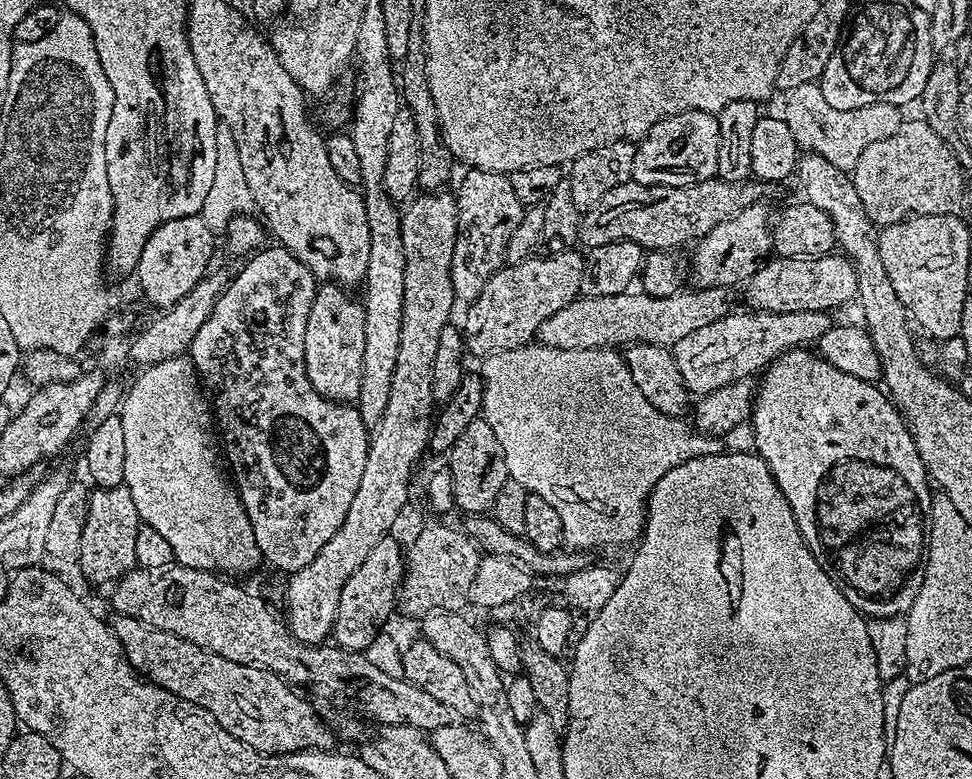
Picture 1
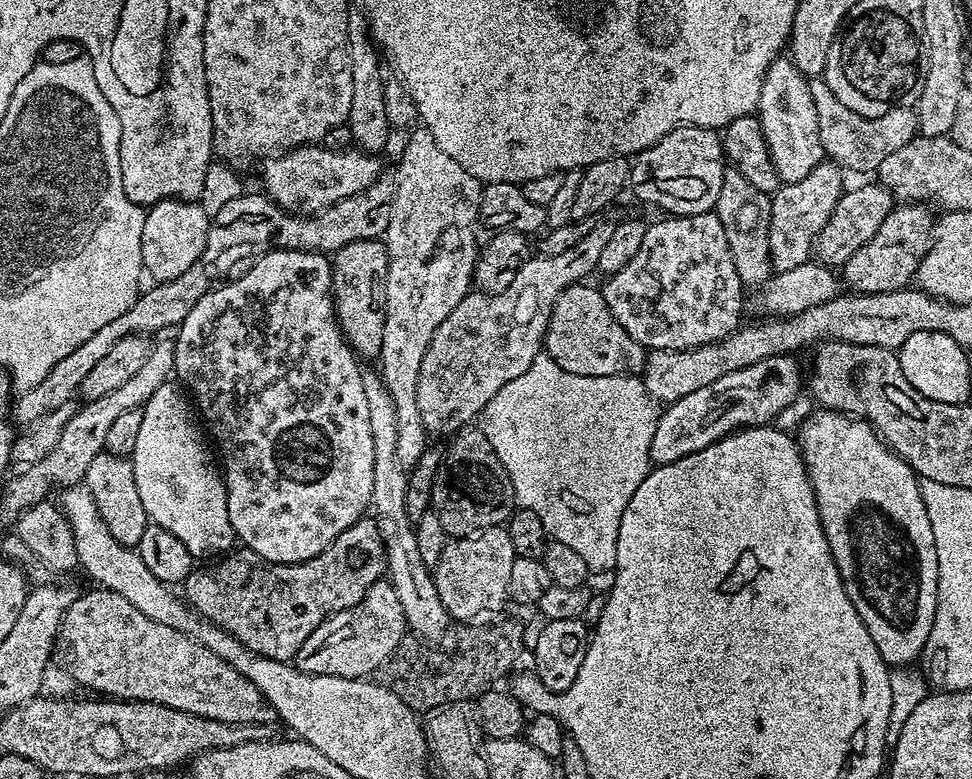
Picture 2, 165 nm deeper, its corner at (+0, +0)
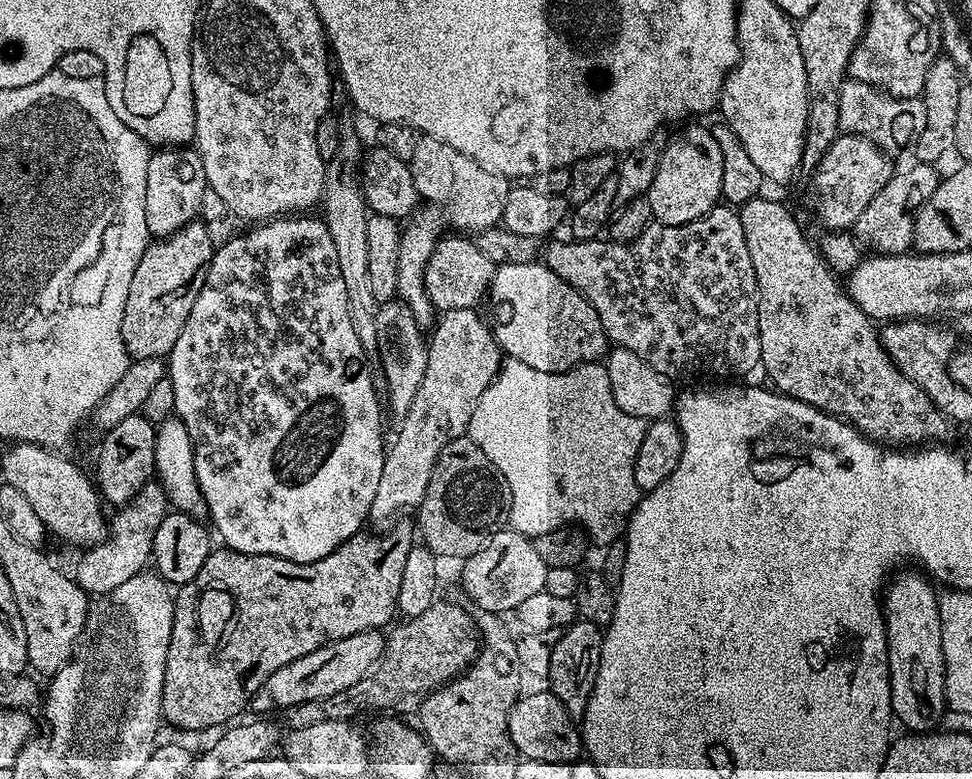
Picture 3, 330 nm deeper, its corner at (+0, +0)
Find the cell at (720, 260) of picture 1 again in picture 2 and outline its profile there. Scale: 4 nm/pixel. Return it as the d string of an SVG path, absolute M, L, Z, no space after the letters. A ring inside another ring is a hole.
M823 162L811 170L806 178L789 184L781 183L780 189L771 193L770 259L776 272L794 270L794 266L809 263L820 232L830 222L840 197L846 191L845 173L840 165Z

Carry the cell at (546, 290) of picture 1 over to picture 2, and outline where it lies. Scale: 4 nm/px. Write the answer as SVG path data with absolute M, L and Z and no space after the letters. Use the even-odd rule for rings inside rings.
M600 222L593 223L589 233L580 242L563 251L562 254L549 257L541 254L529 255L527 262L522 266L522 270L518 270L518 274L514 274L514 282L510 282L510 286L506 286L506 290L501 292L469 291L468 296L462 298L462 302L458 302L458 306L454 306L454 310L450 310L450 318L446 318L446 322L442 322L442 326L438 326L438 330L434 330L434 338L430 338L430 350L426 350L426 358L422 358L422 370L418 374L418 412L422 414L422 426L433 437L444 436L443 438L448 438L451 437L453 432L457 432L459 428L469 427L483 412L484 407L492 401L494 394L498 394L498 390L502 390L502 386L506 386L506 382L514 382L514 378L518 378L518 374L526 374L526 370L530 370L534 358L541 355L544 346L544 335L550 322L550 314L554 310L558 298L570 286L587 281L589 279L588 275L597 271L598 258L602 255L602 250L608 245L610 234L614 234L614 223L597 223Z

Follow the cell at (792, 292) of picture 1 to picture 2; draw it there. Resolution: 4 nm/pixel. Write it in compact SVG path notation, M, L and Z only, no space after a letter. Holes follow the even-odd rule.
M900 202L893 207L892 212L878 226L878 234L853 254L842 265L842 280L848 284L853 293L873 296L883 292L898 292L913 283L922 258L926 258L928 247L932 244L934 231L934 216L920 202Z

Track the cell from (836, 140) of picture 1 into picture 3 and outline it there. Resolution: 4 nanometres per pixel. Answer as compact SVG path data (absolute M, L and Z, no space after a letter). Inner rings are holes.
M845 79L838 94L838 118L841 129L853 136L864 136L886 154L893 154L900 148L900 143L909 136L909 141L916 141L926 128L926 106L920 98L899 100L879 88L866 82Z

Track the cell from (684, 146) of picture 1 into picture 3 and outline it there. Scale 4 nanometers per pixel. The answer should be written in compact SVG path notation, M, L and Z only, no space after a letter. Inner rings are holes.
M711 127L684 128L672 141L669 139L665 143L646 199L659 223L685 224L708 215L711 208L717 207L721 190L722 150L718 150Z

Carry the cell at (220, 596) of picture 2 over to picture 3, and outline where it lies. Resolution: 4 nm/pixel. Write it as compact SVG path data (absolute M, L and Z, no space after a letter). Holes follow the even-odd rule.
M397 519L387 530L377 531L380 532L377 536L364 536L365 534L351 536L349 540L342 542L342 546L338 546L335 552L326 554L326 558L318 558L318 562L299 564L277 556L235 552L233 548L227 546L220 546L213 550L206 558L206 562L202 562L202 570L198 570L198 574L194 574L194 578L190 578L188 584L179 585L174 596L176 609L172 619L172 637L166 654L166 674L160 703L163 719L167 723L169 720L174 727L181 728L184 732L200 732L203 728L214 727L215 724L227 725L237 719L235 716L243 708L247 709L251 705L253 694L260 689L262 682L266 682L266 678L270 678L270 674L274 674L274 670L282 670L282 666L335 640L345 640L359 632L387 629L393 623L392 616L397 615L396 603L398 602L398 589L402 587L402 569L406 566L406 554L410 554L414 546L413 521L411 524L410 521L404 519Z

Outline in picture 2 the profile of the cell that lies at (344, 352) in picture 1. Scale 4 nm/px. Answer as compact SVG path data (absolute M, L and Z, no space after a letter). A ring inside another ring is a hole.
M383 239L350 242L331 253L330 259L332 305L336 307L336 323L357 357L375 361L380 354L382 333L386 327L388 251Z

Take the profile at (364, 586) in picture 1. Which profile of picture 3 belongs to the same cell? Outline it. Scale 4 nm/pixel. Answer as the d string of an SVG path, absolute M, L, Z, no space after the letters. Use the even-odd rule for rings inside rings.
M379 631L359 632L345 640L330 642L326 646L322 646L286 666L282 666L282 670L274 670L274 674L270 674L270 678L266 678L266 682L262 682L260 689L253 694L250 705L251 711L256 711L256 714L272 714L268 712L273 711L275 713L277 710L288 706L295 706L314 699L327 698L340 690L345 690L346 687L353 685L354 682L358 682L366 670L369 670L370 666L380 658L380 655L383 654L384 644L385 637Z

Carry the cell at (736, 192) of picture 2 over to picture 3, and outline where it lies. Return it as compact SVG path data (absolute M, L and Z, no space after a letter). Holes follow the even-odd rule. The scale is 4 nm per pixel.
M761 194L752 200L747 200L745 204L739 205L738 211L742 222L742 234L746 234L746 246L750 249L750 262L754 262L756 305L758 306L758 342L762 342L760 364L762 369L764 368L765 374L776 383L773 384L775 391L795 400L806 402L826 414L836 416L839 420L846 420L854 425L863 436L870 440L883 442L888 446L924 446L929 442L943 441L940 439L948 432L949 419L936 408L926 392L896 368L896 364L881 344L881 333L878 331L877 325L848 297L841 281L840 284L836 281L839 279L834 275L832 269L824 263L817 249L813 245L812 248L808 245L808 240L804 237L799 222L792 217L791 210L786 205L779 204L776 200L767 200L766 196Z

